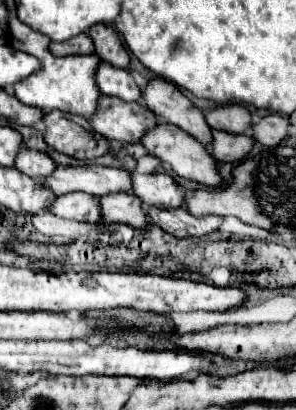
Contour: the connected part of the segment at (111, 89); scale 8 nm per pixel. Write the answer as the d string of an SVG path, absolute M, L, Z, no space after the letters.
M99 62L95 72L95 84L101 90L101 94L117 96L125 102L141 100L141 88L135 84L131 74L123 68L115 68L107 62Z

